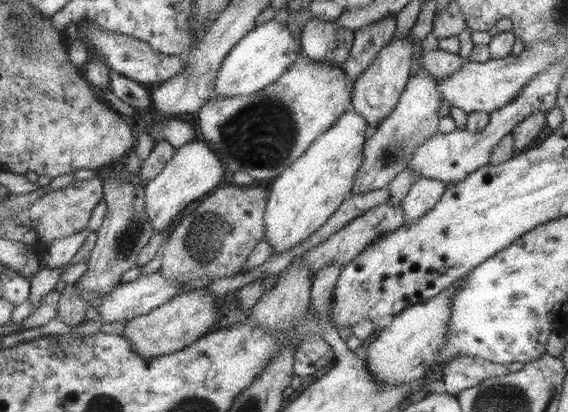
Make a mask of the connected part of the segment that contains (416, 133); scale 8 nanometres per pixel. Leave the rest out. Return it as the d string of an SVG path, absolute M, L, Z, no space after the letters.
M416 56L416 60L420 67L406 82L398 103L365 140L362 149L362 165L353 178L355 181L350 192L352 195L386 187L398 172L408 169L408 163L412 161L412 155L416 153L418 146L437 133L440 118L438 108L442 99L438 96L436 79L422 68L420 56Z

